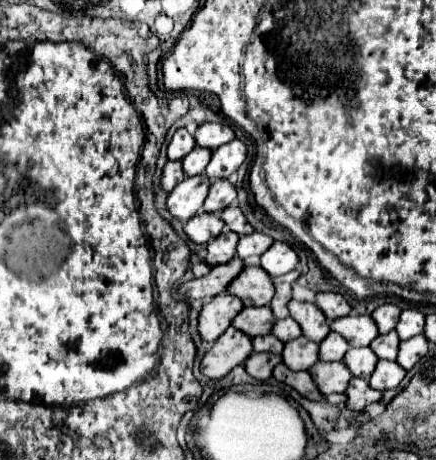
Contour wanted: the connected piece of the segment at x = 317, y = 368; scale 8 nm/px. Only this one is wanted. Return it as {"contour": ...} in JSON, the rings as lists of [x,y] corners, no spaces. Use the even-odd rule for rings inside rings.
{"contour":[[[317,361],[309,369],[309,375],[313,377],[313,381],[323,397],[327,397],[331,393],[343,393],[351,379],[351,371],[347,371],[347,367],[343,367],[343,361],[335,361],[335,363]]]}

